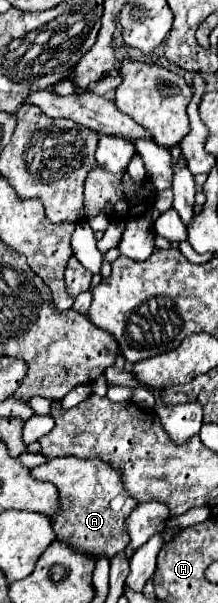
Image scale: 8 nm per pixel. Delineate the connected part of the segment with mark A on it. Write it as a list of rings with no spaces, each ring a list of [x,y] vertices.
[[[51,458],[47,464],[31,470],[33,478],[51,482],[59,492],[59,512],[53,520],[53,530],[61,542],[79,548],[93,558],[111,558],[129,546],[129,536],[125,528],[127,516],[133,512],[137,502],[123,488],[123,478],[111,464],[93,458]]]

